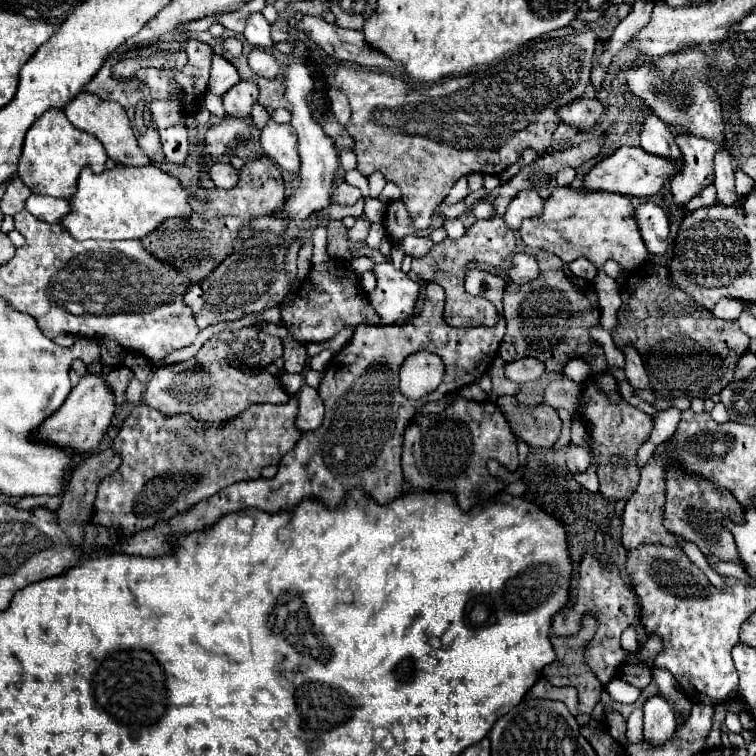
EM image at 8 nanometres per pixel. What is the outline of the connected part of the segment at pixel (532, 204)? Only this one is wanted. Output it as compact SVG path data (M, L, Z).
M522 190L516 194L516 198L510 202L508 210L506 210L506 224L512 228L512 230L518 230L520 228L520 222L524 218L532 218L532 216L540 216L544 208L544 200L538 196L538 192L532 192L532 190Z

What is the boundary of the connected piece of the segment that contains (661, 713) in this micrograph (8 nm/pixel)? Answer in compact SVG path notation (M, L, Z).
M652 696L644 704L644 740L652 746L662 746L666 740L672 738L676 730L676 712L674 708L662 698Z

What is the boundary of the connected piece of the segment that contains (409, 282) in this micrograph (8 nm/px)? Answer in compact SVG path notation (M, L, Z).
M392 262L374 264L372 272L378 286L368 296L368 300L380 316L380 326L390 326L412 316L414 304L420 294L420 284L402 270L396 270Z

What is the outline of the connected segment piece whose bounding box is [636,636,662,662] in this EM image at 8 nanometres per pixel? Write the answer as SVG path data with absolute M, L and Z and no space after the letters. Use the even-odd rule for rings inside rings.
M650 636L648 642L646 642L646 646L642 650L638 650L636 654L640 656L642 662L650 662L660 650L662 650L662 640L658 636Z

